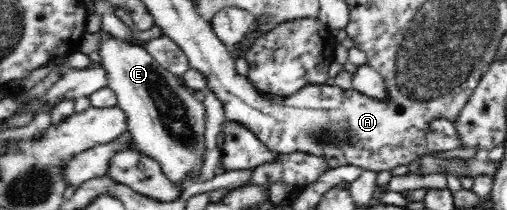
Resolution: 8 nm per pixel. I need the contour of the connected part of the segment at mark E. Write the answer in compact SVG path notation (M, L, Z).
M103 26L97 32L103 35L98 53L101 64L108 74L108 86L118 98L118 107L123 110L127 118L129 133L133 136L133 150L159 163L165 177L185 190L187 186L200 179L205 156L205 107L197 101L185 85L182 75L174 75L162 68L141 46L122 40L121 36L113 36L103 31Z

